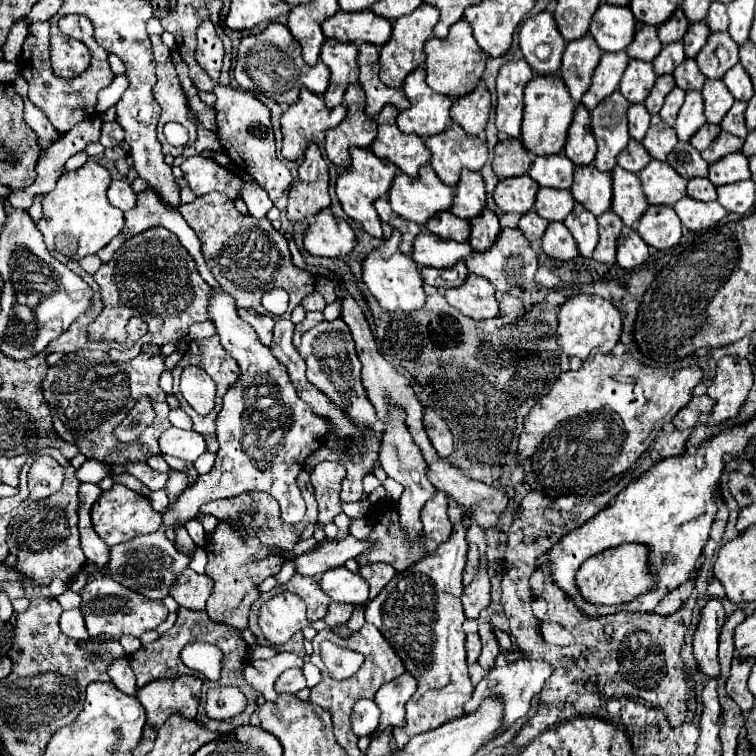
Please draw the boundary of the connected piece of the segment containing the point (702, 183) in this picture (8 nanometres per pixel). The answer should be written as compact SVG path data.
M693 178L687 182L687 196L699 202L715 200L715 186L709 184L709 178Z

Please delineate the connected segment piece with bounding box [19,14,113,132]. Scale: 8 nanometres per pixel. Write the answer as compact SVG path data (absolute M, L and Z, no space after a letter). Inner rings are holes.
M69 14L59 18L59 28L67 36L75 36L83 42L87 42L89 50L93 52L91 68L83 72L79 78L73 80L59 80L51 72L51 60L49 60L49 22L33 22L29 26L29 34L23 42L23 50L19 54L19 74L27 78L29 82L29 100L47 114L49 122L55 130L67 132L83 118L95 116L95 104L97 104L97 92L105 88L109 82L113 82L113 74L109 72L107 52L93 40L93 24L87 20L87 16L81 14Z

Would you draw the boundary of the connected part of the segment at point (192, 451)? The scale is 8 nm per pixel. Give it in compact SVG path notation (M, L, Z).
M169 428L161 434L159 446L162 455L175 456L185 462L185 472L189 476L187 486L195 484L199 472L195 470L195 460L205 452L205 440L193 430L179 430L179 428Z

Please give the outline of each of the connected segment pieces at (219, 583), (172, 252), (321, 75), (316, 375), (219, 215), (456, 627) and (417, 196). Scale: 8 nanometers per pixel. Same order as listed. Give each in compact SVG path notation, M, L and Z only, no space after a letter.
M219 522L217 530L209 536L209 542L205 546L209 562L205 566L205 574L215 582L213 592L207 600L207 614L213 622L221 622L239 630L247 628L247 618L251 604L259 598L257 586L267 578L273 576L281 570L283 558L281 556L271 556L261 562L251 562L251 556L263 548L263 544L255 536L245 536L241 530L237 530L229 522Z
M157 226L127 240L115 254L115 258L103 264L93 276L101 288L103 310L91 324L91 332L97 338L121 340L125 338L125 324L131 316L145 318L149 324L149 344L179 342L187 336L189 326L207 320L207 304L211 286L197 272L195 260L181 246L173 232Z
M271 22L263 32L249 34L241 40L237 50L235 80L243 90L253 92L259 100L271 98L277 104L293 104L299 100L301 86L321 96L329 86L329 68L321 60L315 66L305 64L301 46L293 38L289 28L281 22Z
M341 318L331 322L323 320L321 324L307 330L301 340L301 356L307 362L307 378L311 384L325 392L335 404L339 404L353 420L353 424L373 426L375 408L373 404L369 404L367 392L361 384L361 362L355 352L355 342L351 338L347 324Z
M219 192L197 196L191 204L181 204L179 212L185 222L197 232L203 254L207 258L207 266L211 268L215 280L223 286L223 290L237 300L237 308L253 308L259 314L267 314L261 304L263 294L273 288L283 288L291 296L289 310L283 316L273 318L291 318L293 308L313 292L311 274L293 266L287 240L271 226L269 218L259 220L255 216L243 216L241 212L237 212L233 202Z
M463 516L447 542L439 544L437 550L409 566L405 572L397 572L383 592L365 608L367 622L381 630L385 640L389 640L403 660L405 670L417 680L417 692L407 702L407 724L393 730L397 748L403 748L415 734L435 730L449 720L461 718L465 714L463 704L473 694L465 662L465 632L461 628L465 622L461 608L461 574L467 558L465 536L469 526L471 518Z
M423 166L419 172L419 178L409 178L403 172L399 172L389 188L389 204L391 208L401 214L401 218L417 222L419 226L425 226L425 222L435 216L437 212L445 212L451 208L451 200L453 200L453 188L443 184L439 180L439 176L433 172L431 166Z

